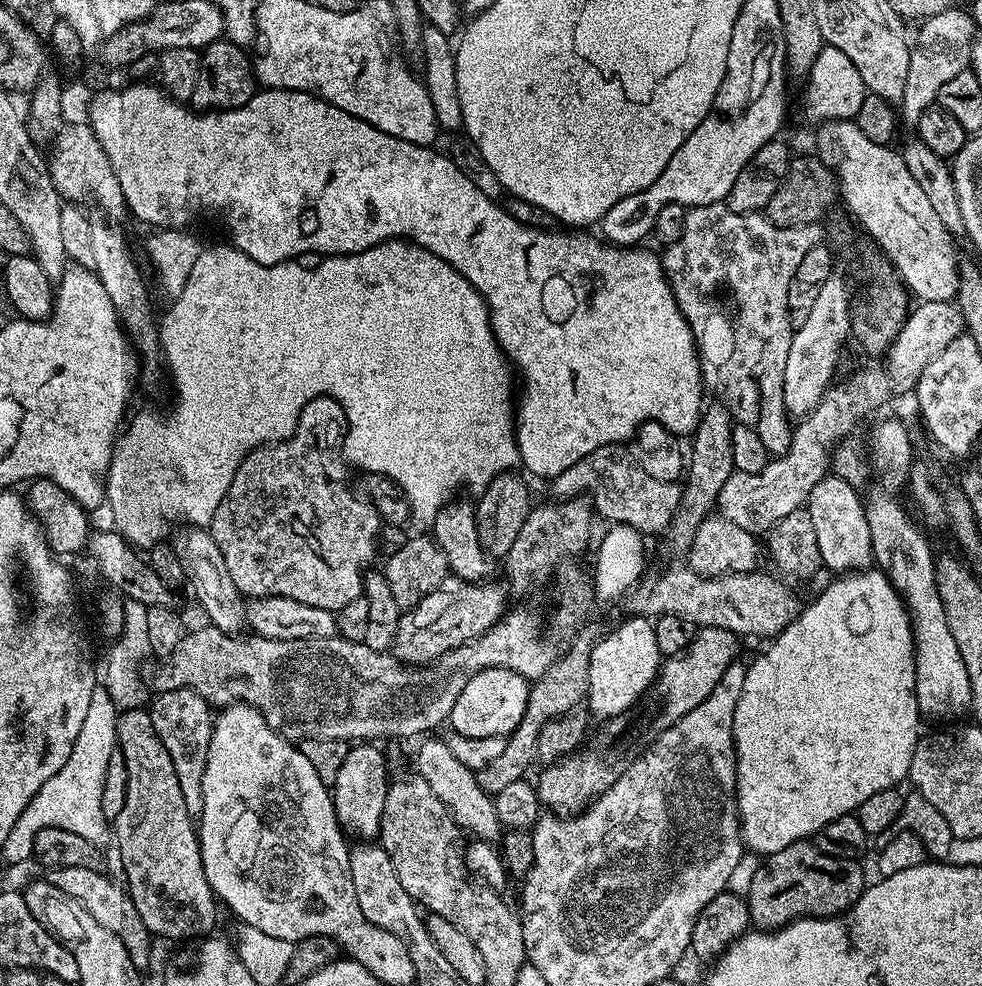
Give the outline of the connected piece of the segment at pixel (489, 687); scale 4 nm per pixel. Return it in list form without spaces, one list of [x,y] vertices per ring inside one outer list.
[[[484,668],[463,681],[450,717],[451,731],[466,738],[509,737],[527,712],[529,681],[514,670]]]

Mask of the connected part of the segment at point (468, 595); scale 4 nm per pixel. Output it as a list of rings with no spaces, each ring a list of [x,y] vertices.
[[[452,582],[426,594],[418,606],[407,609],[401,615],[391,655],[401,664],[433,664],[438,657],[489,632],[506,612],[504,592],[492,583]]]

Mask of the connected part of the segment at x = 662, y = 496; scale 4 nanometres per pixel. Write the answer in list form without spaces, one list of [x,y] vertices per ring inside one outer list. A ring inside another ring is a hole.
[[[607,444],[574,462],[551,481],[553,497],[580,498],[585,494],[593,509],[616,524],[629,524],[640,534],[663,533],[679,510],[681,485],[671,480],[650,478],[640,461],[624,444]]]

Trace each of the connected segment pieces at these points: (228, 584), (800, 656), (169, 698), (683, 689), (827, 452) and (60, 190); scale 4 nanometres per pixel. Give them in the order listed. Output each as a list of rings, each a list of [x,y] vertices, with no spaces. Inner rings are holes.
[[[190,528],[186,531],[186,538],[176,542],[175,549],[182,564],[185,583],[191,586],[195,598],[204,610],[207,620],[213,627],[224,633],[239,635],[246,626],[245,601],[237,587],[234,586],[230,572],[226,570],[222,552],[214,542],[211,531],[204,528]]]
[[[857,570],[847,574],[840,574],[835,577],[833,584],[828,584],[816,596],[813,604],[805,603],[801,607],[800,615],[794,622],[790,622],[790,626],[786,626],[779,636],[771,641],[772,644],[753,664],[747,665],[748,673],[746,674],[746,682],[742,682],[742,695],[738,697],[738,706],[734,706],[734,742],[736,743],[736,808],[740,811],[740,836],[744,840],[744,847],[749,852],[755,852],[761,857],[774,854],[778,850],[786,850],[786,846],[790,846],[799,840],[808,840],[815,837],[818,830],[822,830],[822,826],[826,826],[826,822],[834,822],[834,818],[842,818],[843,816],[855,813],[857,808],[862,806],[862,802],[866,802],[866,798],[878,794],[878,790],[886,790],[887,788],[895,788],[908,775],[910,770],[910,762],[914,758],[914,750],[916,743],[920,741],[922,735],[922,717],[920,707],[916,701],[916,644],[912,641],[912,620],[908,616],[908,612],[904,609],[904,602],[899,594],[894,590],[894,586],[884,577],[884,573],[879,570]]]
[[[179,688],[159,693],[151,701],[150,711],[154,730],[158,738],[162,738],[162,746],[166,746],[170,762],[174,762],[174,774],[178,774],[182,798],[186,798],[186,810],[193,818],[199,817],[202,810],[202,774],[206,774],[206,754],[210,750],[214,723],[213,709],[194,690]]]
[[[700,628],[690,646],[680,656],[669,656],[660,665],[659,675],[644,693],[638,706],[625,716],[610,717],[579,750],[564,756],[557,764],[543,769],[538,791],[541,805],[551,815],[571,818],[584,811],[595,797],[600,796],[640,757],[645,750],[678,718],[686,718],[694,706],[702,706],[710,698],[710,690],[718,686],[722,674],[737,663],[741,637],[721,628]]]
[[[919,301],[909,311],[902,330],[883,357],[884,365],[872,362],[869,368],[862,369],[845,384],[833,383],[816,409],[795,425],[788,453],[769,459],[758,474],[734,471],[727,478],[718,501],[719,515],[747,532],[767,534],[775,524],[782,522],[782,518],[786,518],[786,514],[794,514],[794,510],[805,507],[810,490],[818,486],[823,476],[829,475],[830,457],[843,441],[840,439],[850,435],[860,420],[875,408],[891,405],[898,394],[913,391],[922,370],[926,370],[926,366],[930,366],[936,355],[946,350],[954,338],[965,335],[965,332],[964,315],[953,301]]]
[[[87,122],[67,124],[55,133],[56,149],[53,150],[52,157],[49,155],[46,160],[49,177],[53,180],[58,195],[68,202],[89,200],[90,203],[97,204],[106,215],[113,216],[108,217],[113,221],[122,219],[126,216],[122,186],[114,174],[110,158],[106,158],[106,152],[102,150],[96,135],[92,132],[92,125]]]

